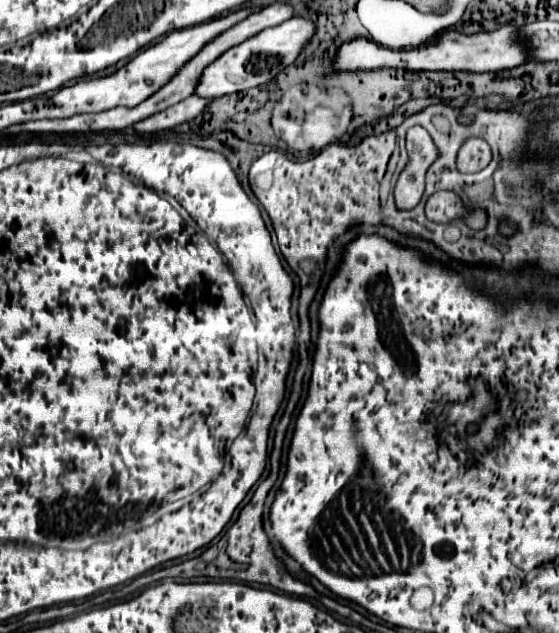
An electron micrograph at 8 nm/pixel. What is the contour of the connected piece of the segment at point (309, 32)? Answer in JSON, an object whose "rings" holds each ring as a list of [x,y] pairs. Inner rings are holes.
{"rings":[[[289,18],[283,24],[265,28],[263,32],[259,32],[259,36],[251,36],[249,40],[229,48],[215,62],[203,68],[195,86],[195,96],[219,98],[219,96],[233,94],[245,88],[253,88],[257,84],[265,84],[271,76],[279,74],[281,70],[285,70],[289,64],[295,62],[305,42],[313,36],[313,30],[315,30],[313,22],[305,18]]]}

